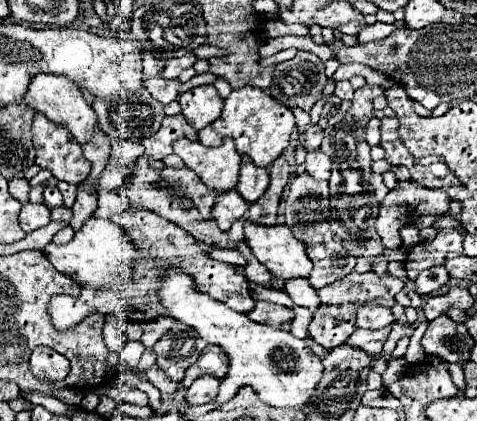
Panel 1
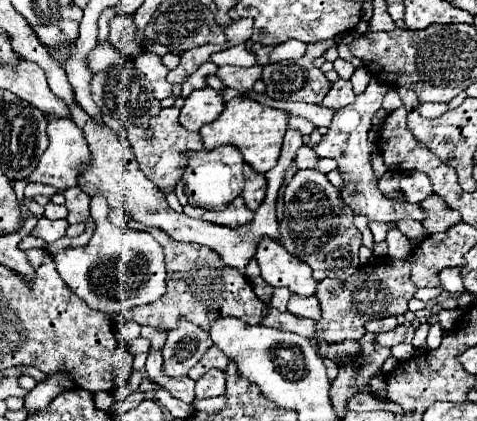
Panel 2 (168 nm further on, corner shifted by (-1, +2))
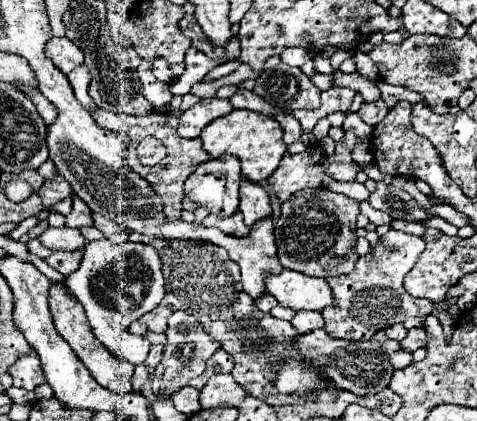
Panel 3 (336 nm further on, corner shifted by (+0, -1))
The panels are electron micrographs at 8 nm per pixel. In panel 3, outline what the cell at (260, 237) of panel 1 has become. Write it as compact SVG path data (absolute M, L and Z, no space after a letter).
M281 270L265 280L267 292L277 298L279 304L297 310L323 310L335 304L331 288L325 278L311 278L293 270Z

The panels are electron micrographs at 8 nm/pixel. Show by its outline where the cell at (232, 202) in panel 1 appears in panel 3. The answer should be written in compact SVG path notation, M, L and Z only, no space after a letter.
M235 212L229 218L217 218L217 216L209 214L203 220L203 226L205 228L219 228L225 234L231 234L231 236L247 236L249 234L249 226L245 226L245 222L241 218L241 212Z

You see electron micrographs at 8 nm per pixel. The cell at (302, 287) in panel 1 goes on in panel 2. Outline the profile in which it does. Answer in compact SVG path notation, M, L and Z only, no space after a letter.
M292 295L290 303L288 303L288 311L298 317L308 317L314 321L320 319L320 303L314 295L310 299L298 299L298 295Z

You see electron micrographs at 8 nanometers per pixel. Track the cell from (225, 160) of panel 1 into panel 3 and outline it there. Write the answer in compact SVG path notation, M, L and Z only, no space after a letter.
M231 154L197 166L185 180L185 196L215 216L229 216L239 206L241 164Z

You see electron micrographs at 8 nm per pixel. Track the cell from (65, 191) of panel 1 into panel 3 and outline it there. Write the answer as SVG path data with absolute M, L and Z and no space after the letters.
M73 198L73 210L67 214L67 226L81 228L81 226L93 226L91 210L81 198Z

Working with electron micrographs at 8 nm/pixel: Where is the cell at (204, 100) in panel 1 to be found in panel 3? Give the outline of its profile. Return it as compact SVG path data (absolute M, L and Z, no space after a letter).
M207 98L207 100L199 100L195 106L191 106L189 110L185 110L179 118L179 136L181 138L197 138L201 134L201 130L213 122L219 116L225 116L233 110L229 100L221 100L221 98Z

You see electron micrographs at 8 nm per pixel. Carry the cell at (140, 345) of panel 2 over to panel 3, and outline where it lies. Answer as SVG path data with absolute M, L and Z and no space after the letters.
M109 238L89 242L79 268L65 278L69 292L83 304L91 330L115 356L131 364L143 364L149 342L133 340L129 324L151 312L165 298L165 280L161 274L161 258L157 250L143 242L115 244Z

